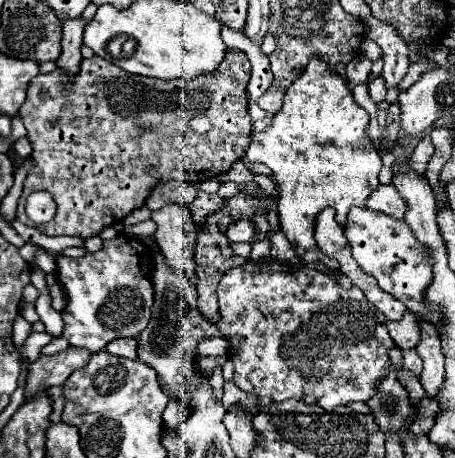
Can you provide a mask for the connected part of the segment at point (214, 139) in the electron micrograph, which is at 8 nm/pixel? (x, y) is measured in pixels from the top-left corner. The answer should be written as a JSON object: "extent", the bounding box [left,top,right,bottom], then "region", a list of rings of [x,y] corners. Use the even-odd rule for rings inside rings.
{"extent":[16,50,252,238],"region":[[[228,50],[224,60],[220,62],[220,66],[214,70],[214,72],[208,72],[204,76],[196,76],[192,80],[158,80],[158,78],[148,78],[148,76],[138,76],[138,74],[130,74],[130,72],[124,72],[122,68],[116,68],[114,64],[106,62],[104,58],[90,58],[90,60],[82,60],[80,62],[80,70],[78,74],[74,74],[72,78],[64,72],[64,68],[56,68],[54,72],[48,72],[48,74],[38,74],[30,80],[28,84],[28,96],[26,96],[26,102],[22,104],[20,108],[20,118],[28,130],[28,140],[32,144],[32,158],[34,158],[34,168],[30,168],[28,176],[26,176],[26,182],[24,182],[24,190],[22,190],[22,196],[20,196],[20,202],[18,202],[18,210],[16,210],[16,220],[20,220],[22,224],[28,224],[28,226],[34,226],[38,228],[42,234],[48,234],[48,236],[80,236],[80,238],[90,238],[90,236],[98,236],[106,226],[112,226],[112,224],[118,224],[128,212],[132,212],[134,208],[140,208],[144,206],[144,200],[148,196],[148,192],[160,184],[160,182],[170,182],[170,180],[188,180],[188,174],[190,172],[196,172],[196,174],[206,174],[206,176],[216,176],[216,174],[222,174],[226,172],[234,162],[242,160],[244,158],[244,152],[248,150],[248,144],[250,144],[250,132],[252,132],[252,118],[248,114],[248,92],[246,92],[246,86],[248,86],[248,80],[250,80],[250,62],[248,62],[248,56],[240,50]],[[196,116],[208,116],[210,122],[212,122],[212,128],[210,132],[206,134],[196,134],[192,128],[190,128],[190,120],[196,118]],[[38,190],[46,190],[48,194],[52,194],[54,202],[56,202],[56,216],[46,222],[46,224],[34,224],[24,208],[26,208],[26,198],[30,196],[30,192],[38,192]]]}

